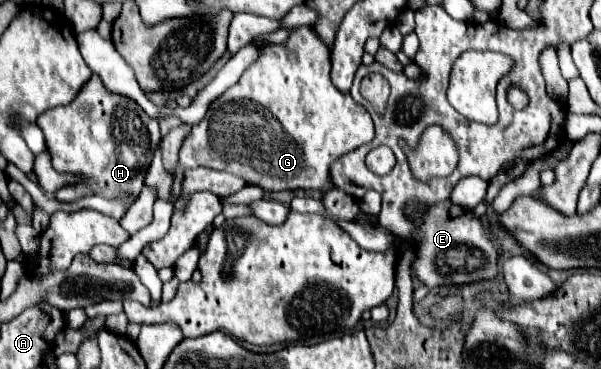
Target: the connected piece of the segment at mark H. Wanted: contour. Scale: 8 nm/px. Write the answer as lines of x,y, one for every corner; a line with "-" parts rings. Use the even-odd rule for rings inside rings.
92,74
70,104
46,110
38,116
36,124
46,136
54,168
58,172
80,176
78,184
56,192
60,202
76,202
84,194
98,194
110,200
140,194
160,142
158,122
150,118
134,100
108,92
98,74

